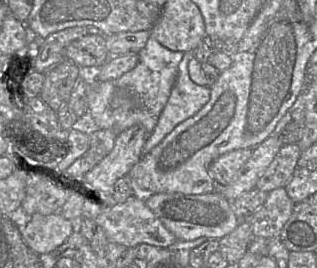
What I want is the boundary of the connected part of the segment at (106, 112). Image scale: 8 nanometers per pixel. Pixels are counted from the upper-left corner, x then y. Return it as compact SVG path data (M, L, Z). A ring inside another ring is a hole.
M149 36L146 45L138 52L137 65L121 77L97 81L91 78L92 72L84 72L84 76L88 75L87 112L77 119L73 128L90 135L101 129L121 132L134 125L142 125L150 134L167 104L183 55L183 52L172 51ZM117 90L123 90L128 94L124 94L123 97L114 95Z

